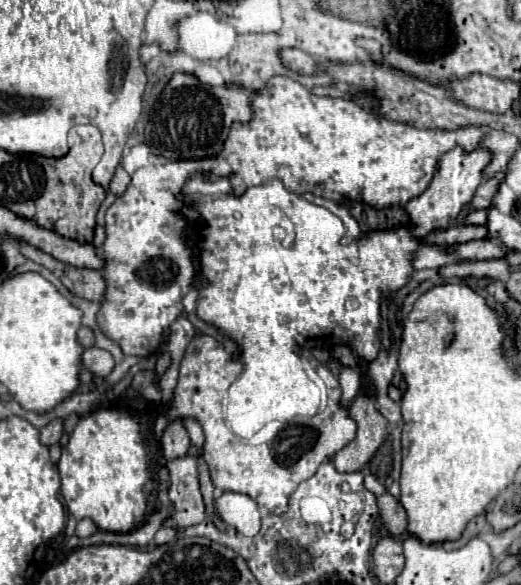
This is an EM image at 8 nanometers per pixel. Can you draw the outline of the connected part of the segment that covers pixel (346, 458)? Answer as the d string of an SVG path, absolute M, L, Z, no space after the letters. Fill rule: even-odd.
M356 396L356 400L348 408L350 418L356 422L358 432L356 438L334 454L332 464L338 472L358 472L362 470L370 458L376 454L380 444L388 434L386 418L376 410L374 400L370 396Z

